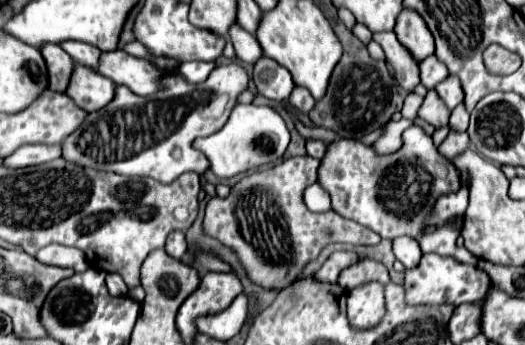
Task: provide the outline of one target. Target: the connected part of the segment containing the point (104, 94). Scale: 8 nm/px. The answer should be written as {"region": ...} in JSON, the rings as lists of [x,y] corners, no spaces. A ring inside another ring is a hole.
{"region":[[[82,65],[76,67],[76,73],[72,73],[72,85],[68,87],[68,97],[80,105],[86,113],[100,111],[106,107],[116,93],[116,85],[102,77],[94,69],[84,69]]]}

